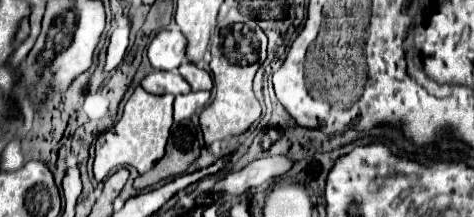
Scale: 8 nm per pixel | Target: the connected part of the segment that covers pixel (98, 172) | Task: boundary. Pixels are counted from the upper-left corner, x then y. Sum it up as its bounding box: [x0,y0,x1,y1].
[95,86,173,182]

